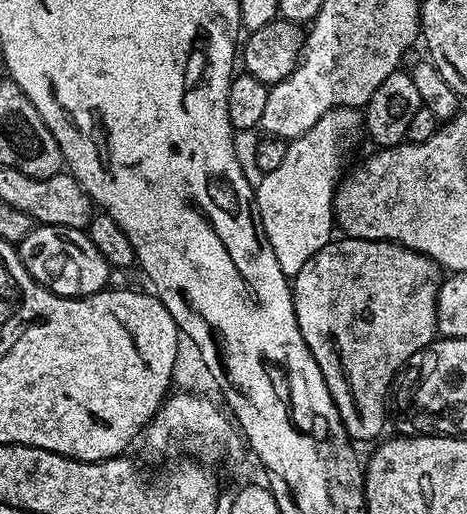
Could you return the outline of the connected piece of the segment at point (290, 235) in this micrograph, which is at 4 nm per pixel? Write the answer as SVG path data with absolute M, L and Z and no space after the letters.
M338 106L326 112L326 116L322 116L314 128L291 139L282 164L278 164L274 172L263 175L260 183L255 183L256 217L268 237L270 248L274 248L274 256L278 256L282 272L290 280L302 272L306 260L310 260L314 252L322 252L322 248L333 241L332 196L345 169L344 149L351 144L356 129L360 130L361 126L359 109Z

